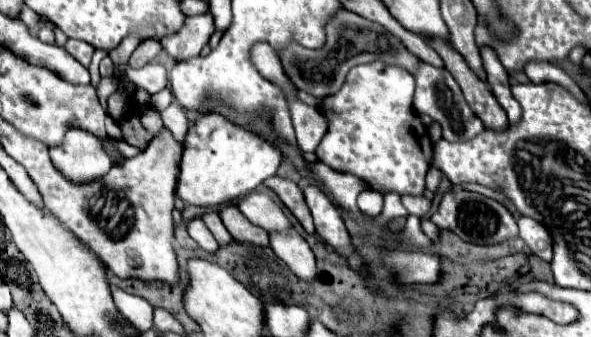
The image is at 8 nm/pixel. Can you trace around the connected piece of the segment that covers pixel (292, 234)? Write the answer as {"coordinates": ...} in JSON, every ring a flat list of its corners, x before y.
{"coordinates":[[296,229,284,233,270,233,270,249,304,281,316,275,316,259,304,237]]}

